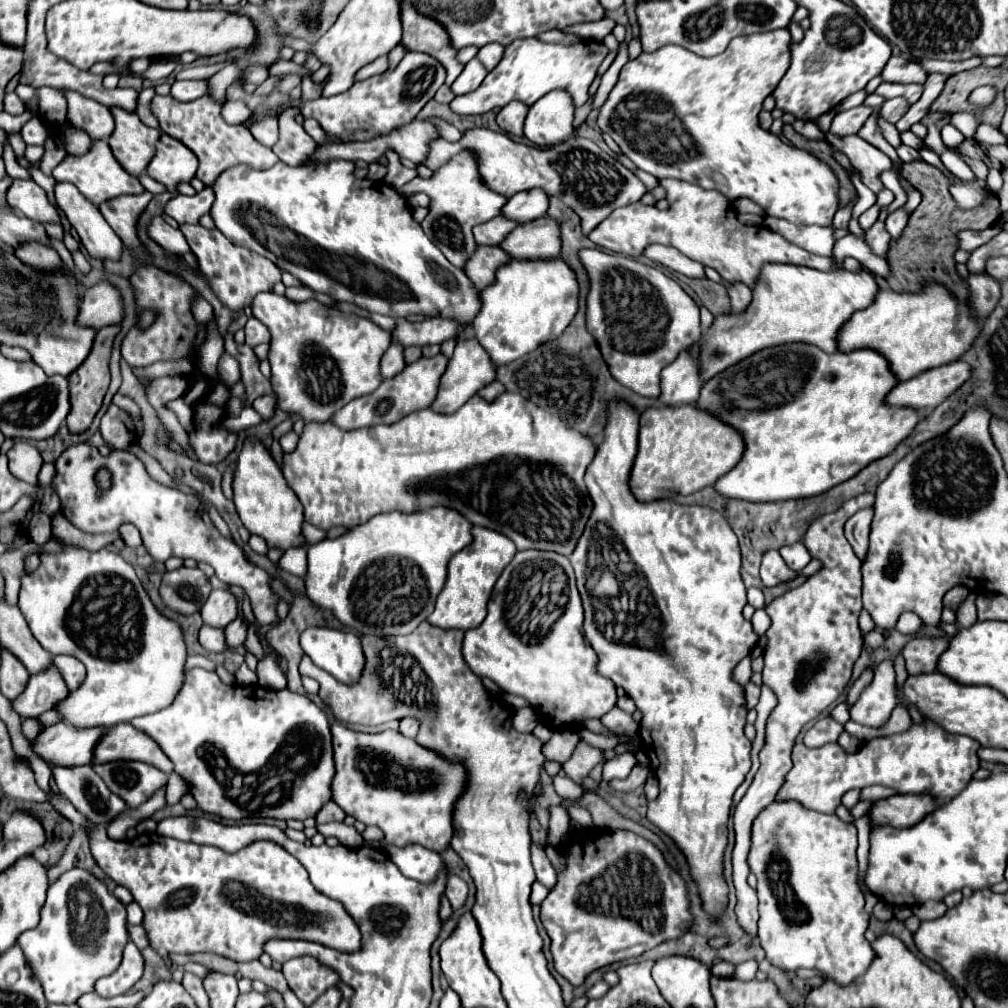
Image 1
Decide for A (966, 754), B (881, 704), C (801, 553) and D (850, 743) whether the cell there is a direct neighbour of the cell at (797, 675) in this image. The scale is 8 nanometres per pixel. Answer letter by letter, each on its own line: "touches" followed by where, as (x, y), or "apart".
A: touches (788, 771)
B: apart
C: touches (806, 548)
D: apart

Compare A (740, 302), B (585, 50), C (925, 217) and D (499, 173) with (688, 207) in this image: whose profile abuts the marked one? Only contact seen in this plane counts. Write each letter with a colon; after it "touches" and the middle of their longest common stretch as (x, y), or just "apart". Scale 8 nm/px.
A: touches (740, 282)
B: apart
C: touches (889, 267)
D: touches (610, 213)

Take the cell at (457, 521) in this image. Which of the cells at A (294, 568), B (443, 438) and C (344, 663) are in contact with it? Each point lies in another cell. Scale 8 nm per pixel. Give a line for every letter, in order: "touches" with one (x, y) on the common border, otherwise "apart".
A: touches (307, 561)
B: touches (415, 512)
C: touches (354, 631)

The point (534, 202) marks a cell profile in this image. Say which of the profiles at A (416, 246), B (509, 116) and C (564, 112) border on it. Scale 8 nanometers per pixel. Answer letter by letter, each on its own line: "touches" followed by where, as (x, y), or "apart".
A: apart
B: apart
C: apart

